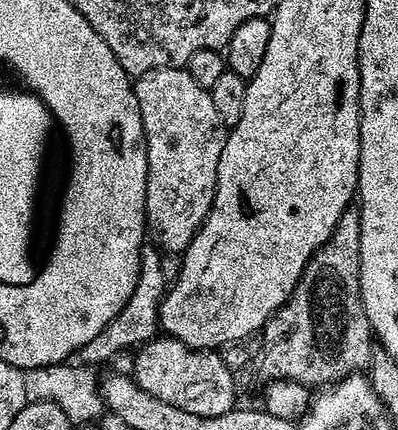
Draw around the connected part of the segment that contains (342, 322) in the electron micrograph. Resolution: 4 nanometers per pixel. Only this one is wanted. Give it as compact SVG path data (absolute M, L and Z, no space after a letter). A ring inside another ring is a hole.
M349 208L342 212L330 240L319 246L316 255L306 264L294 292L290 292L286 302L271 314L264 325L264 350L262 346L258 362L261 367L264 365L265 379L284 378L305 388L327 388L349 374L367 371L374 335L360 299L361 240L359 209Z

